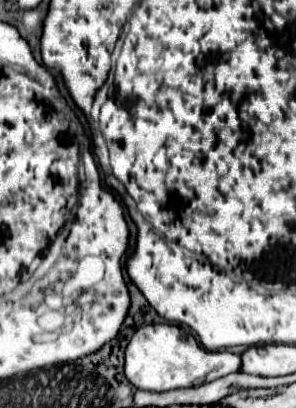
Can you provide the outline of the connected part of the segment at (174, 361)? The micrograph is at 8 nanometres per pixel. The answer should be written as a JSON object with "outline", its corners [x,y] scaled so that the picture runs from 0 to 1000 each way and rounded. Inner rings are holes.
{"outline":[[[581,792],[486,797],[473,801],[432,850],[426,850],[426,895],[419,914],[446,944],[500,958],[574,958],[608,949],[662,949],[770,914],[797,914],[818,900],[818,875],[777,860],[696,860],[655,821]]]}

